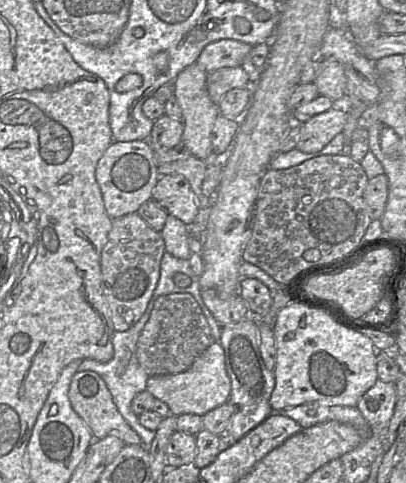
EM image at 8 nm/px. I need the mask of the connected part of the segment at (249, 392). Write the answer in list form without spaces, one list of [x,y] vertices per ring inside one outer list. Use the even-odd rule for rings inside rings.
[[[249,316],[235,325],[222,327],[220,340],[225,353],[226,370],[231,380],[228,402],[233,407],[225,434],[235,443],[273,413],[269,400],[275,386],[275,377],[274,372],[265,366],[261,357],[256,318]]]

